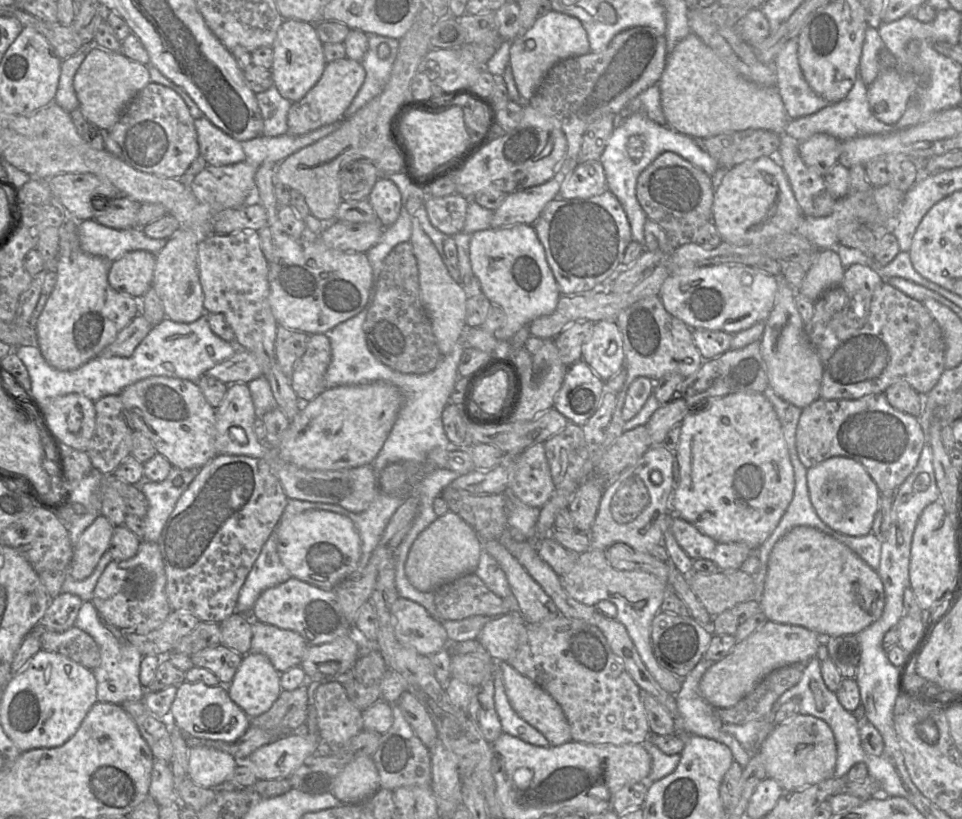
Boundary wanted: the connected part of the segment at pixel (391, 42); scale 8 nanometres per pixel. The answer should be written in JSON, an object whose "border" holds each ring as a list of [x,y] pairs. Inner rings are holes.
{"border":[[[376,34],[368,35],[368,50],[361,60],[366,77],[357,95],[339,120],[347,120],[366,103],[378,96],[389,81],[391,69],[396,59],[399,40]],[[387,44],[390,54],[386,59],[380,59],[377,55],[378,47]]]}

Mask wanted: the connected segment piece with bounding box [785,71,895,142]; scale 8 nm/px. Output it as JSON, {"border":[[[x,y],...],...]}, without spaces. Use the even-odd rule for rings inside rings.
{"border":[[[858,71],[854,85],[845,99],[836,104],[830,104],[810,116],[790,120],[785,134],[798,142],[805,141],[819,133],[831,135],[840,141],[846,141],[860,136],[887,134],[895,131],[894,126],[880,122],[871,114],[867,99],[867,87]]]}

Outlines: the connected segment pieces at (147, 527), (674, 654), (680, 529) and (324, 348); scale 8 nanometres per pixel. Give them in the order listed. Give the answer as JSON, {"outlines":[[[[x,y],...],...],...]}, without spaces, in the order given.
{"outlines":[[[[172,467],[165,480],[152,482],[144,479],[139,484],[140,490],[148,500],[148,511],[143,518],[144,535],[142,541],[158,541],[178,499],[195,479],[199,470],[198,468],[182,470]]],[[[659,611],[651,626],[651,642],[658,663],[679,678],[685,678],[703,659],[710,644],[712,633],[691,616],[682,617]]],[[[673,517],[671,529],[678,545],[692,560],[710,560],[722,571],[740,569],[746,558],[757,551],[741,542],[717,542],[679,517]]],[[[328,334],[310,335],[303,356],[290,376],[291,386],[300,398],[311,401],[325,388],[325,374],[331,361]]]]}

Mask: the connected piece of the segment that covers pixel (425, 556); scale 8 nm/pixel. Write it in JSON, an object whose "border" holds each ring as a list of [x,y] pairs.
{"border":[[[450,510],[438,516],[413,542],[404,565],[410,584],[421,592],[434,592],[443,584],[475,573],[482,551],[482,540],[474,529]]]}

